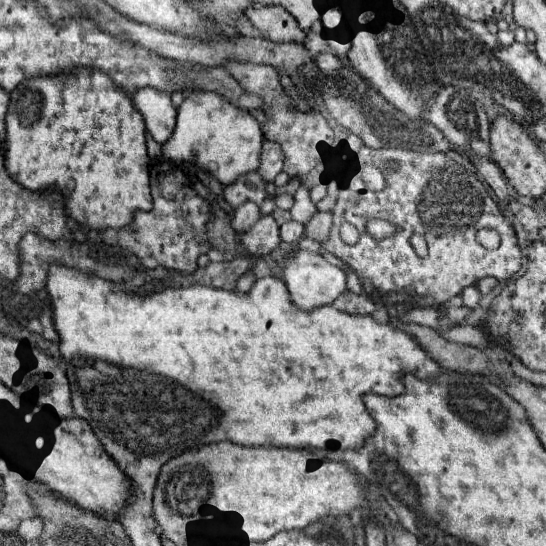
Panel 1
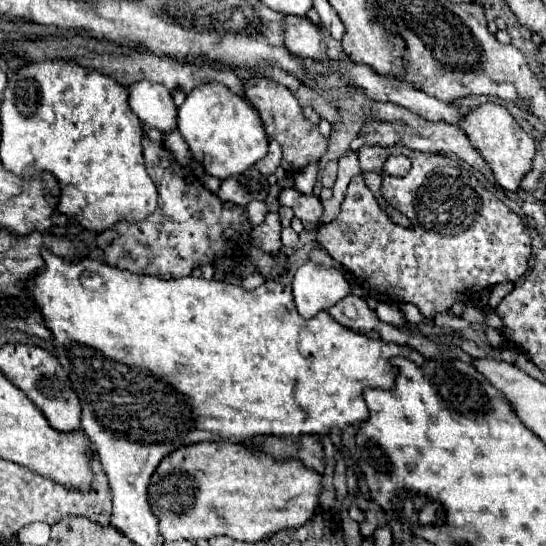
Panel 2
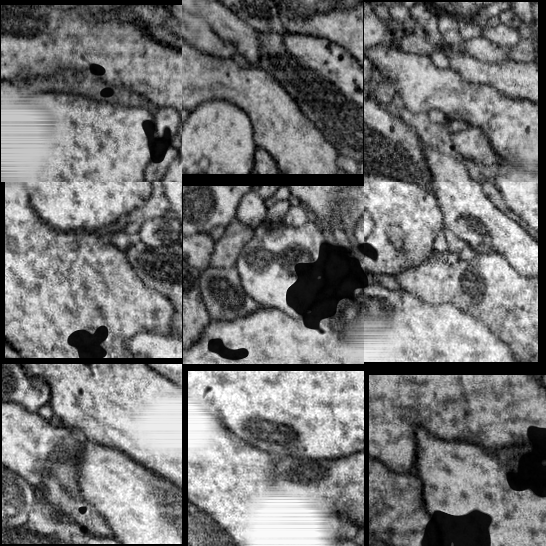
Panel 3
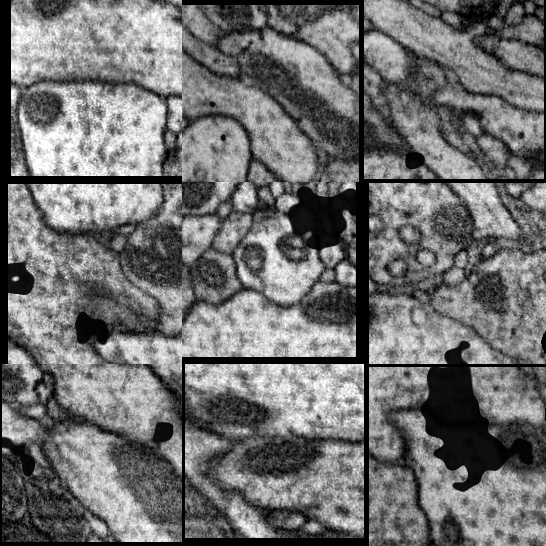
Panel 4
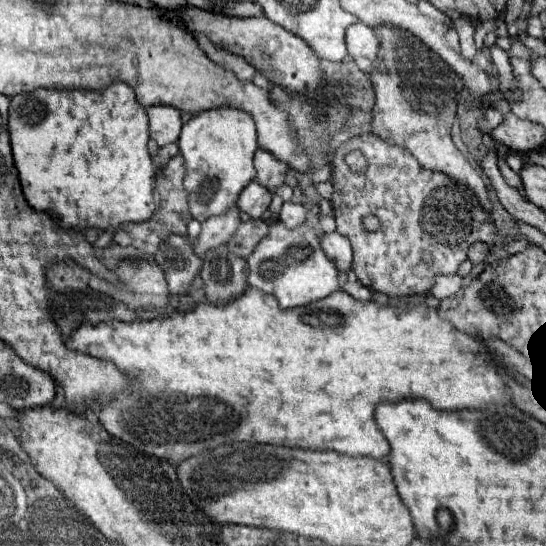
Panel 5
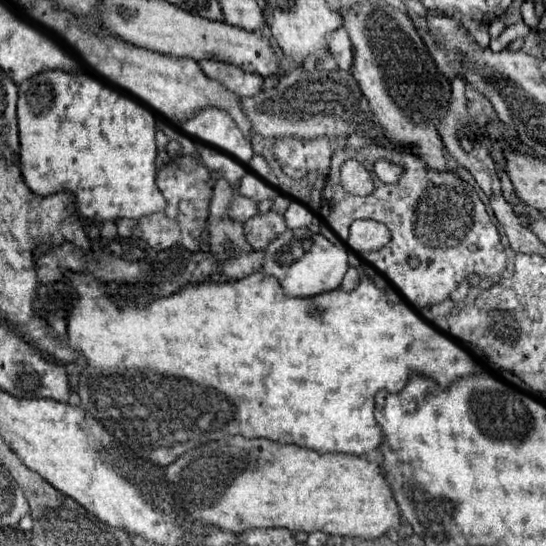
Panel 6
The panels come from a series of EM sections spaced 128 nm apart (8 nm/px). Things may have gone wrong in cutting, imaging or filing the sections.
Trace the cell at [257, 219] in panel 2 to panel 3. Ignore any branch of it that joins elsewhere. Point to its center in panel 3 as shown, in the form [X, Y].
[198, 250]

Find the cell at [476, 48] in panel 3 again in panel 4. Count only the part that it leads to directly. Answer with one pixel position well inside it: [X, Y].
[534, 60]

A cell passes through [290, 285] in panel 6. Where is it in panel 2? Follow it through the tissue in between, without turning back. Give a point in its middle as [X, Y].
[315, 289]

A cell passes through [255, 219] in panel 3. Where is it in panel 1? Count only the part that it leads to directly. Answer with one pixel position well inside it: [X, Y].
[249, 188]

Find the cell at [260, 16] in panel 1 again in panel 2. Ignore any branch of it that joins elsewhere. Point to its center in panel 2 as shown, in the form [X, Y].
[304, 39]

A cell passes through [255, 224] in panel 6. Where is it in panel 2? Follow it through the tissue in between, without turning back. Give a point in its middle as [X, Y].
[267, 237]

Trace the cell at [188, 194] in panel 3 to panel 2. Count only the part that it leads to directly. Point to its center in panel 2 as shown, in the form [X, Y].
[225, 133]

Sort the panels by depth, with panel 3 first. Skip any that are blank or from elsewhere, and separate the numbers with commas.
3, 4, 5, 6, 1, 2

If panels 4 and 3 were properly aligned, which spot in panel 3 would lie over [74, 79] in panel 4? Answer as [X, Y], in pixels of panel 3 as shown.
[64, 89]

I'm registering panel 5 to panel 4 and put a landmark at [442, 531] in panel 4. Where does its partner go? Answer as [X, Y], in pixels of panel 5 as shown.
[437, 528]

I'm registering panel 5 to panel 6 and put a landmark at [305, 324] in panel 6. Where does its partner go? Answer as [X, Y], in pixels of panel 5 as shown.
[299, 332]

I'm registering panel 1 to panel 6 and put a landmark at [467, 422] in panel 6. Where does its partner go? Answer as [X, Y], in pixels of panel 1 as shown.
[461, 430]

